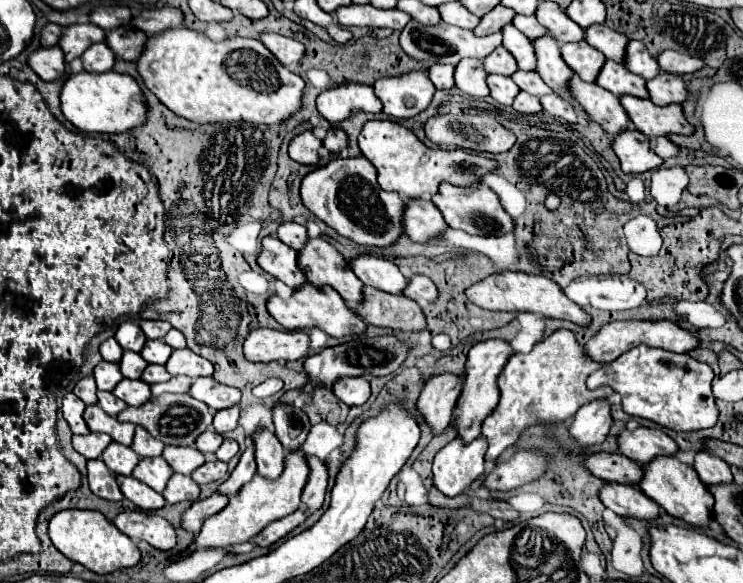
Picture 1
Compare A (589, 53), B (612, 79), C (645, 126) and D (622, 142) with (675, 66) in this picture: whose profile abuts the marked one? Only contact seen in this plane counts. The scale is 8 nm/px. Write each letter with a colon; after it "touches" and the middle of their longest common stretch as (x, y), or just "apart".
A: apart
B: apart
C: apart
D: apart

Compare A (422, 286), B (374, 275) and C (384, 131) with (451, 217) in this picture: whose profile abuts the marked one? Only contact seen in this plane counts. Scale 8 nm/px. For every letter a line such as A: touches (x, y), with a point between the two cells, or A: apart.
A: apart
B: apart
C: touches (454, 185)

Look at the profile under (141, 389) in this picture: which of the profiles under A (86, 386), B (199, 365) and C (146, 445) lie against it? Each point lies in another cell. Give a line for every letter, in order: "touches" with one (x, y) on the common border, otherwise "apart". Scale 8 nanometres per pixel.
A: apart
B: apart
C: apart

